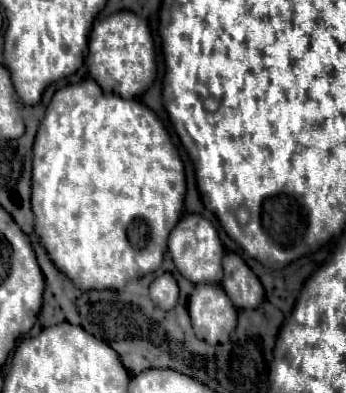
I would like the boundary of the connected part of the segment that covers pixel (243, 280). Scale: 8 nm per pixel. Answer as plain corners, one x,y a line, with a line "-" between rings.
229,252
223,260
225,278
221,286
237,308
257,308
263,302
265,290
245,260

